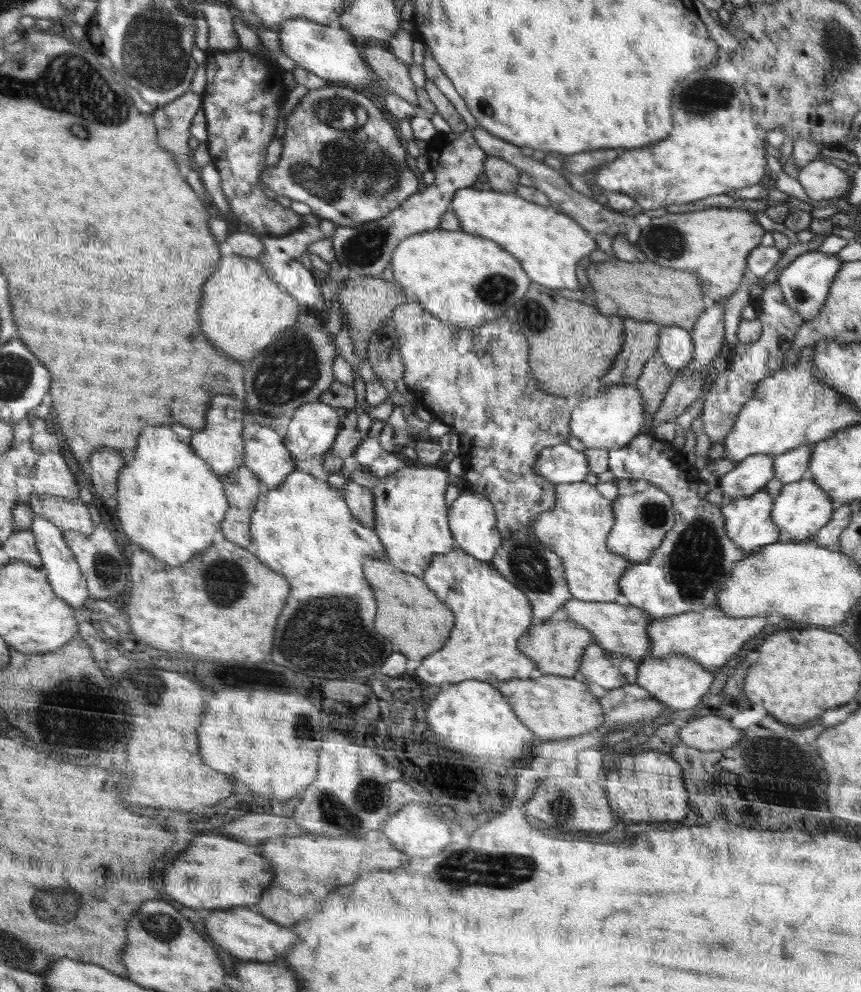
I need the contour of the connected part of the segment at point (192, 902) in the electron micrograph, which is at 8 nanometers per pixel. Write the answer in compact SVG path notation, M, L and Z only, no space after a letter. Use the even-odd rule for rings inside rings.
M204 834L192 840L192 844L176 858L171 860L170 864L166 864L164 868L164 894L168 894L169 898L180 902L190 909L206 908L208 911L234 909L239 907L252 907L261 900L268 884L274 882L274 865L268 862L266 858L258 856L258 850L252 846L246 846L242 842L230 840L226 836L220 834Z

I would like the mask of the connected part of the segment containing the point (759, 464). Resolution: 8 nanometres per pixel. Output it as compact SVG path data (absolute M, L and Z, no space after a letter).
M753 454L738 462L734 469L724 474L713 487L722 490L725 503L756 494L773 478L774 461L771 454Z

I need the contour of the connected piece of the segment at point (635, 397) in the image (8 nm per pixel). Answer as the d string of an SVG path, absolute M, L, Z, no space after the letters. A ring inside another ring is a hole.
M613 384L601 387L596 397L581 400L571 412L569 428L572 436L588 448L616 450L626 446L638 434L645 432L648 413L644 410L643 398L634 384Z

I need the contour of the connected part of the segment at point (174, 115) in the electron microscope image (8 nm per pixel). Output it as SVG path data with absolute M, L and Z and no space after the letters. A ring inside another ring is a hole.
M188 91L183 97L176 98L170 105L155 109L151 114L160 136L160 146L168 146L172 154L176 154L176 162L186 164L192 168L192 149L188 148L190 140L190 127L195 114L203 107L202 94ZM190 154L190 156L188 156ZM190 158L190 162L188 162Z

